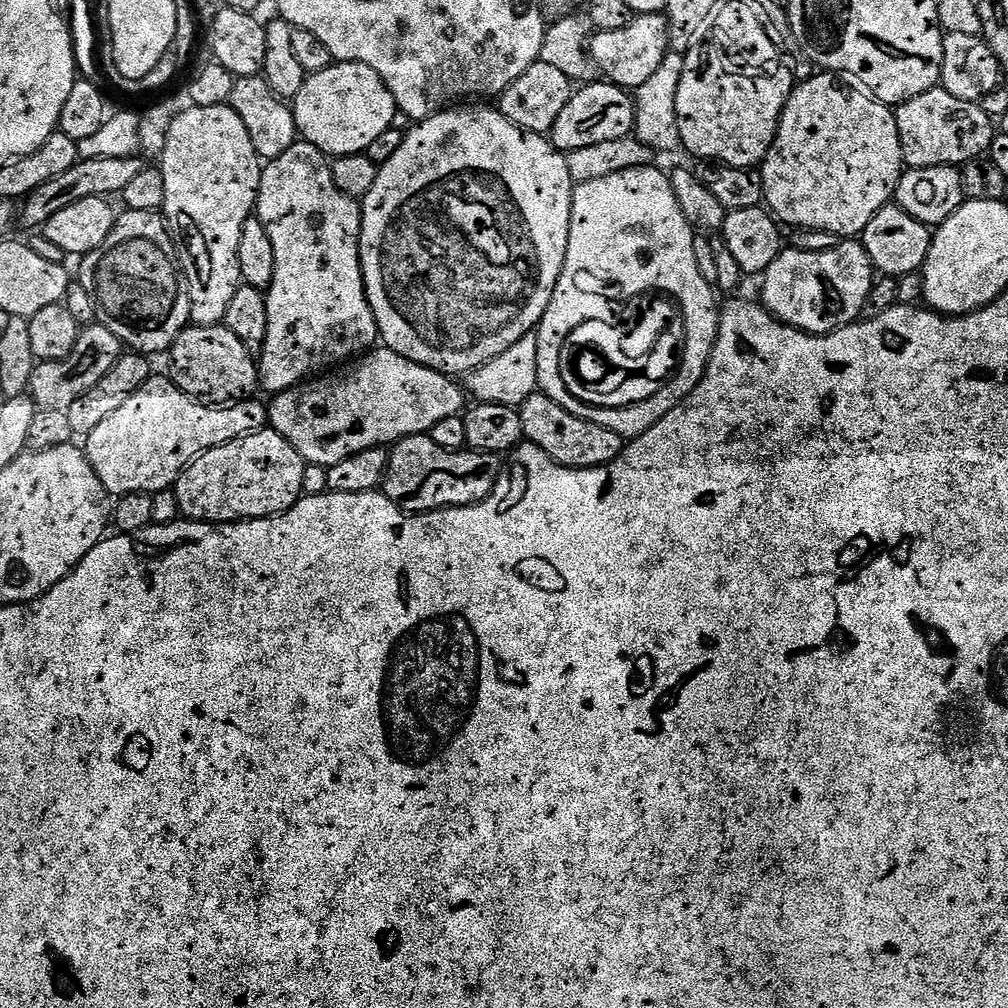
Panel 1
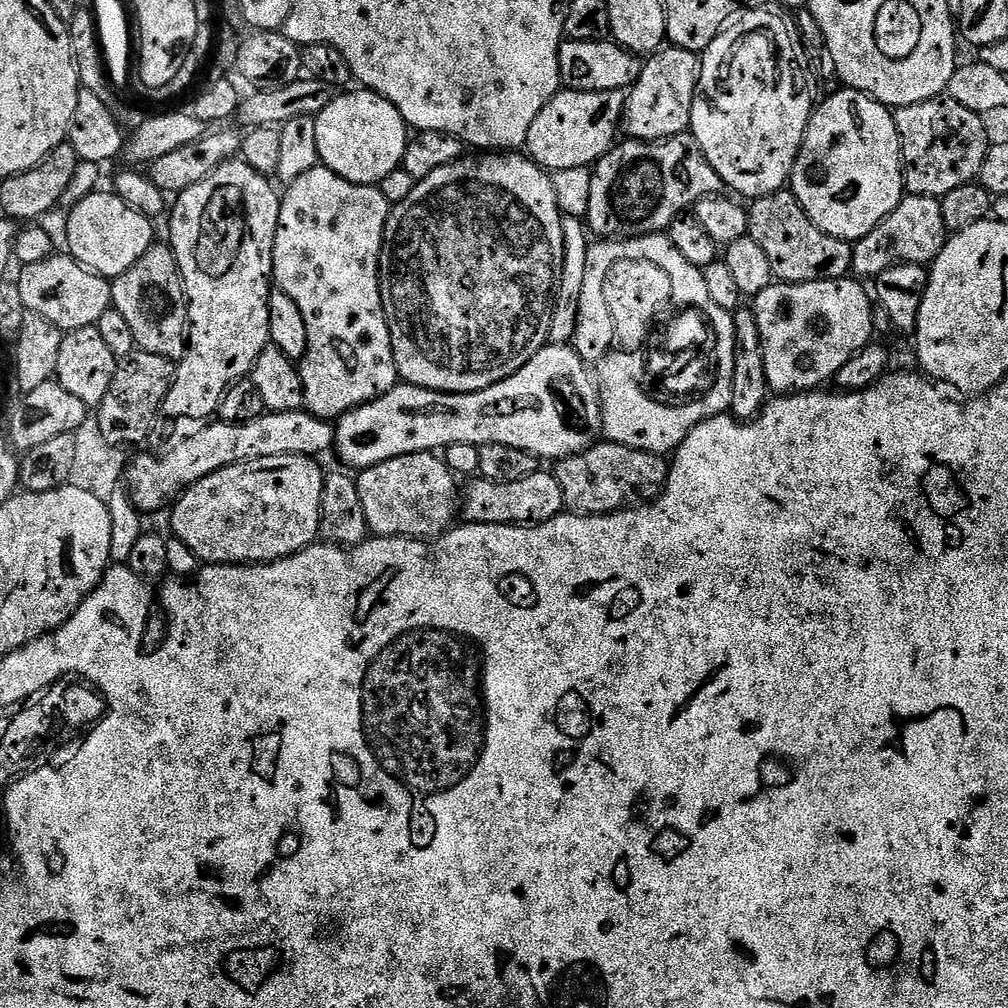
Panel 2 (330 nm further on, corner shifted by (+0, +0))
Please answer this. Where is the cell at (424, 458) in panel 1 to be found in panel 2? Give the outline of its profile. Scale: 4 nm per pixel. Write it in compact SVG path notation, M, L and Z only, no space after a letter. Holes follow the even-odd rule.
M537 470L518 482L496 484L493 480L476 478L462 492L462 516L469 524L514 524L531 526L561 515L565 507L564 495L551 471Z

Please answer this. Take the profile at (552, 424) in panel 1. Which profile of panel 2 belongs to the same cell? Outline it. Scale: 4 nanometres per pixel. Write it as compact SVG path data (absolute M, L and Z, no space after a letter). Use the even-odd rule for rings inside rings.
M596 442L576 456L564 457L555 465L554 475L564 495L565 505L573 513L607 514L641 503L645 499L644 492L659 493L668 476L668 467L654 453L609 442Z

